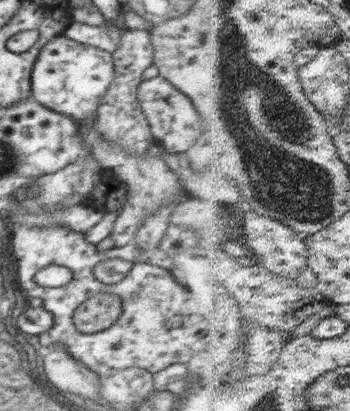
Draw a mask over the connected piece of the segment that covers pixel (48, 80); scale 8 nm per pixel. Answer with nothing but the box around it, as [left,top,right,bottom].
[31,33,115,122]

